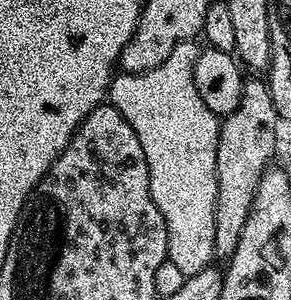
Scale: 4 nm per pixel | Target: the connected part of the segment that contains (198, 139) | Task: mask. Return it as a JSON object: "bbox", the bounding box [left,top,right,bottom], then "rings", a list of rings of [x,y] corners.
{"bbox":[108,41,220,278],"rings":[[[185,41],[172,47],[172,55],[168,55],[160,67],[152,67],[152,71],[119,72],[119,77],[117,74],[111,80],[108,94],[109,104],[114,105],[120,115],[124,115],[128,127],[136,131],[136,139],[140,139],[140,147],[144,147],[150,194],[160,215],[164,215],[168,231],[166,256],[172,263],[176,263],[177,269],[186,278],[211,268],[213,261],[210,260],[216,257],[216,151],[220,119],[208,111],[208,107],[204,107],[204,99],[200,99],[200,91],[196,91],[194,64],[200,52],[199,46],[196,46],[194,41]]]}

